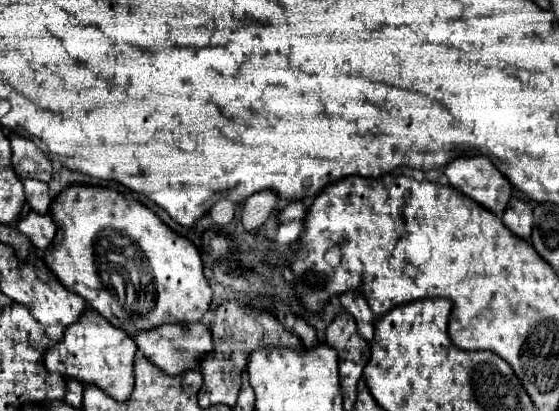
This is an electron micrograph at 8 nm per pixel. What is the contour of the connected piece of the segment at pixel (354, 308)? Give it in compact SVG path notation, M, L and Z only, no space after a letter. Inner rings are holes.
M343 292L343 296L337 296L341 306L355 318L357 322L357 330L359 334L371 342L373 340L373 322L375 322L375 316L367 304L367 300L363 300L363 294L361 292Z

